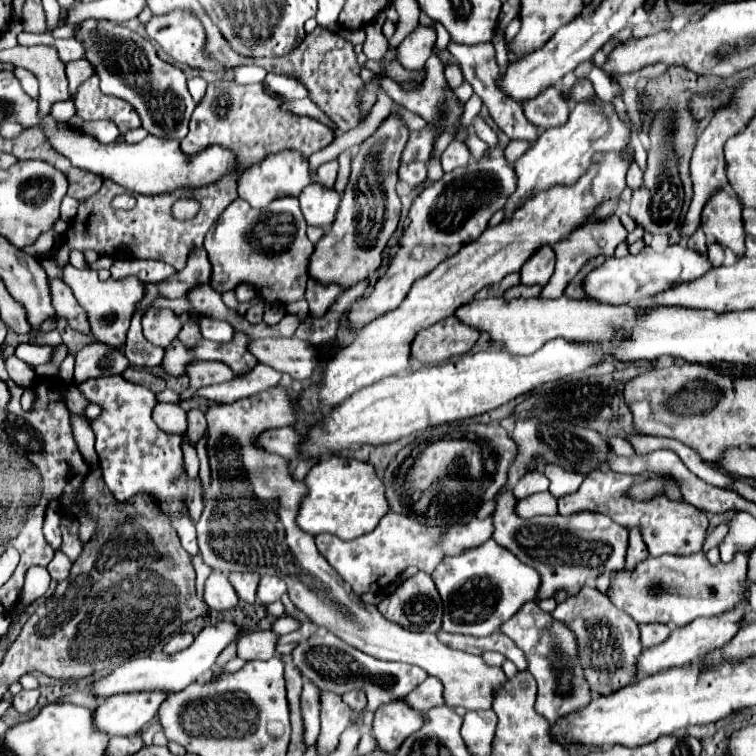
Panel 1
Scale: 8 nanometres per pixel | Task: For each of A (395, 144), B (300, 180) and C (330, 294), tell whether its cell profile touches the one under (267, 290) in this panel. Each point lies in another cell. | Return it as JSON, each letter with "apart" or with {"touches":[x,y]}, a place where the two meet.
{"A":{"touches":[310,260]},"B":{"touches":[268,204]},"C":{"touches":[304,287]}}

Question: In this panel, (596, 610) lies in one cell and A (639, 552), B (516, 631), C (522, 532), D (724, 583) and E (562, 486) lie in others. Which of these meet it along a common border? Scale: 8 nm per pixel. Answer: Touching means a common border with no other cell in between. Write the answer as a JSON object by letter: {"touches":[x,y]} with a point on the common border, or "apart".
{"A":"apart","B":{"touches":[577,648]},"C":{"touches":[575,593]},"D":{"touches":[621,609]},"E":"apart"}

